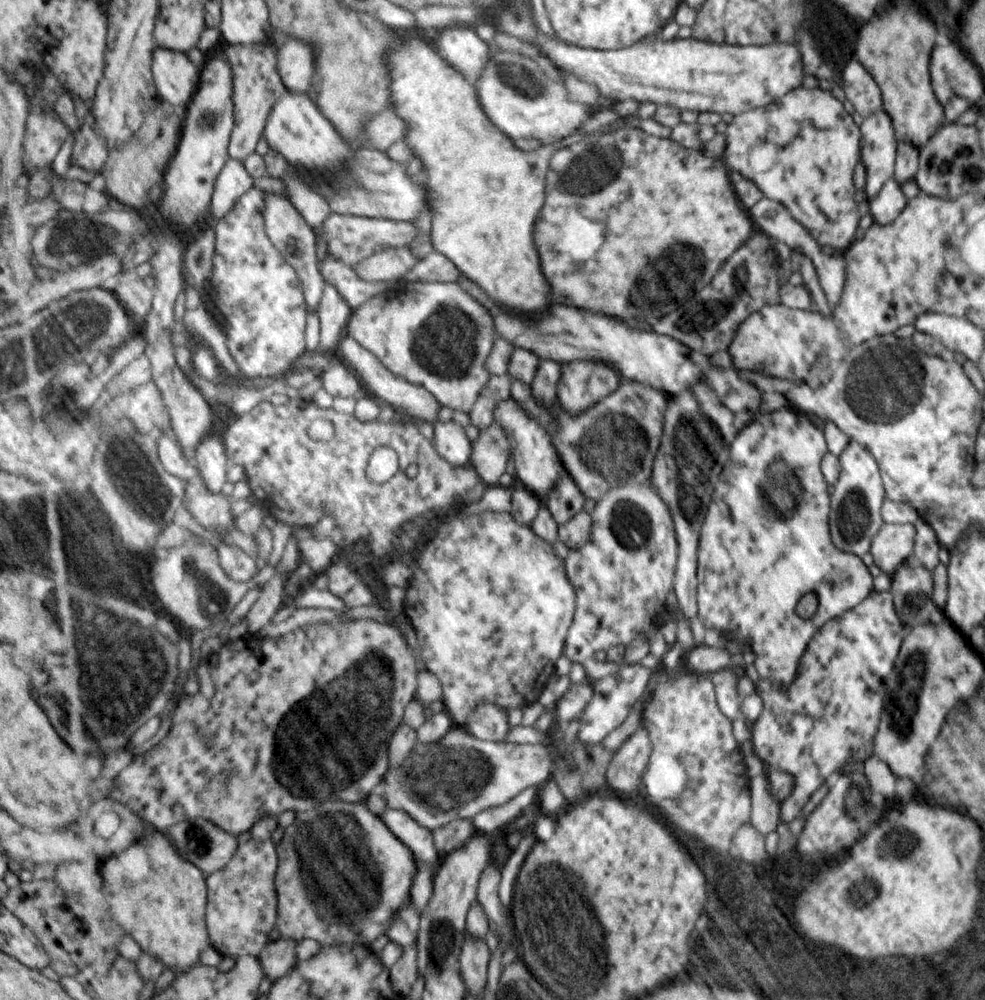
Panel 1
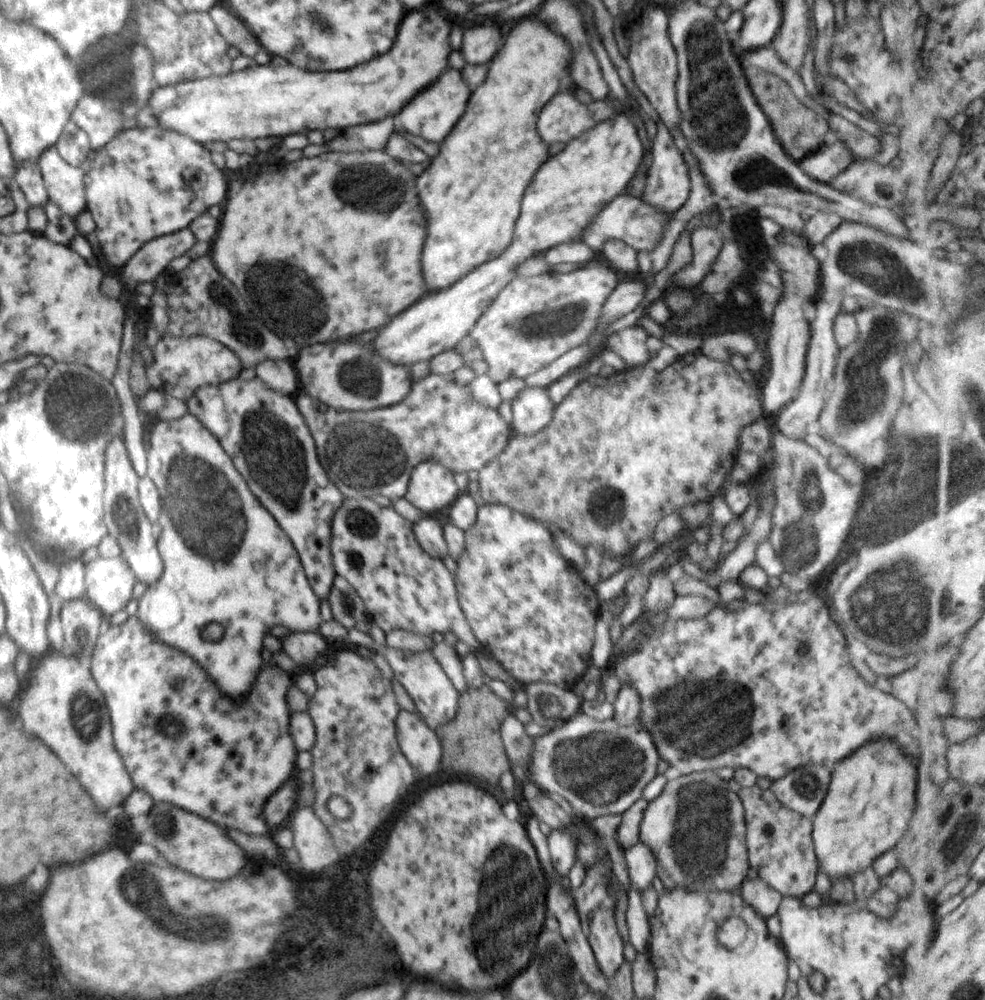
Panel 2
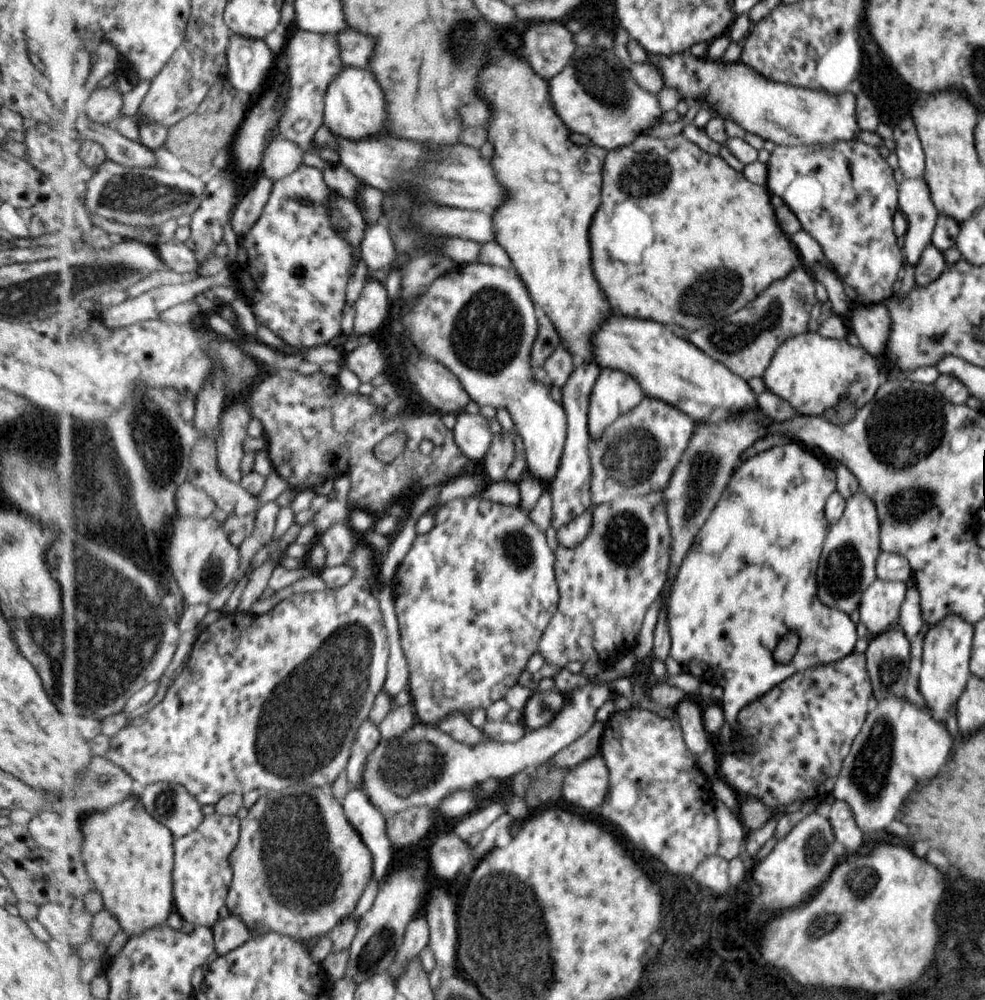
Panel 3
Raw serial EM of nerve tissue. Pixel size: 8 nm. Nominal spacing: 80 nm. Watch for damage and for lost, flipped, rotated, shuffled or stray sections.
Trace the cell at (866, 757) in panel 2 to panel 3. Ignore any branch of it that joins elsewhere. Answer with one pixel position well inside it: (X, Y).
(131, 856)

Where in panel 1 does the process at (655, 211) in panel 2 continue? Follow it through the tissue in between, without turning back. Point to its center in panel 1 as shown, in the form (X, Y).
(352, 239)

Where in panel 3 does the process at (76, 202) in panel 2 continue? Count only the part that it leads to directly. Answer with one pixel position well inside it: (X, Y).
(916, 204)

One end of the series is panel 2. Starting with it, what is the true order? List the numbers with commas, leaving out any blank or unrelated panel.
2, 1, 3

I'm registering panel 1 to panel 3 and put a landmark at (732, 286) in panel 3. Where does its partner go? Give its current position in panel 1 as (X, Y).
(694, 267)

